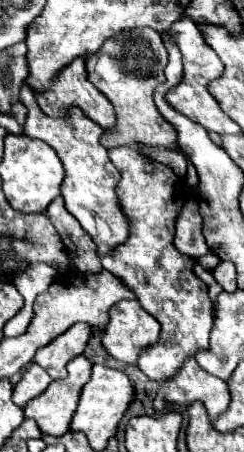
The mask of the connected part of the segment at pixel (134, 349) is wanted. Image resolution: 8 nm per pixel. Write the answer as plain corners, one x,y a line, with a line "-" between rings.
119,301
109,311
103,347
111,357
135,365
141,353
159,341
159,323
139,301

